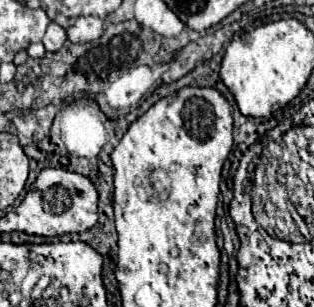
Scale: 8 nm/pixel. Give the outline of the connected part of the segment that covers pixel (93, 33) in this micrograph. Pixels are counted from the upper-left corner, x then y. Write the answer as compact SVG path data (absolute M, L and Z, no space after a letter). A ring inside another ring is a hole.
M81 16L73 26L67 28L67 38L77 44L93 42L103 34L103 20L95 16Z

